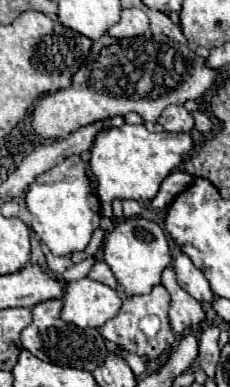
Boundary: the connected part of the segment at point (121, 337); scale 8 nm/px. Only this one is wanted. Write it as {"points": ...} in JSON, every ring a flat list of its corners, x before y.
{"points":[[154,286,150,294,144,296,132,296,126,298,118,316,114,316,112,320,108,320,102,326,102,336,112,342,122,346,128,352,134,352,146,360,152,358,160,358,174,342,176,336,168,324,168,304,170,304,170,294,166,292,164,286]]}

